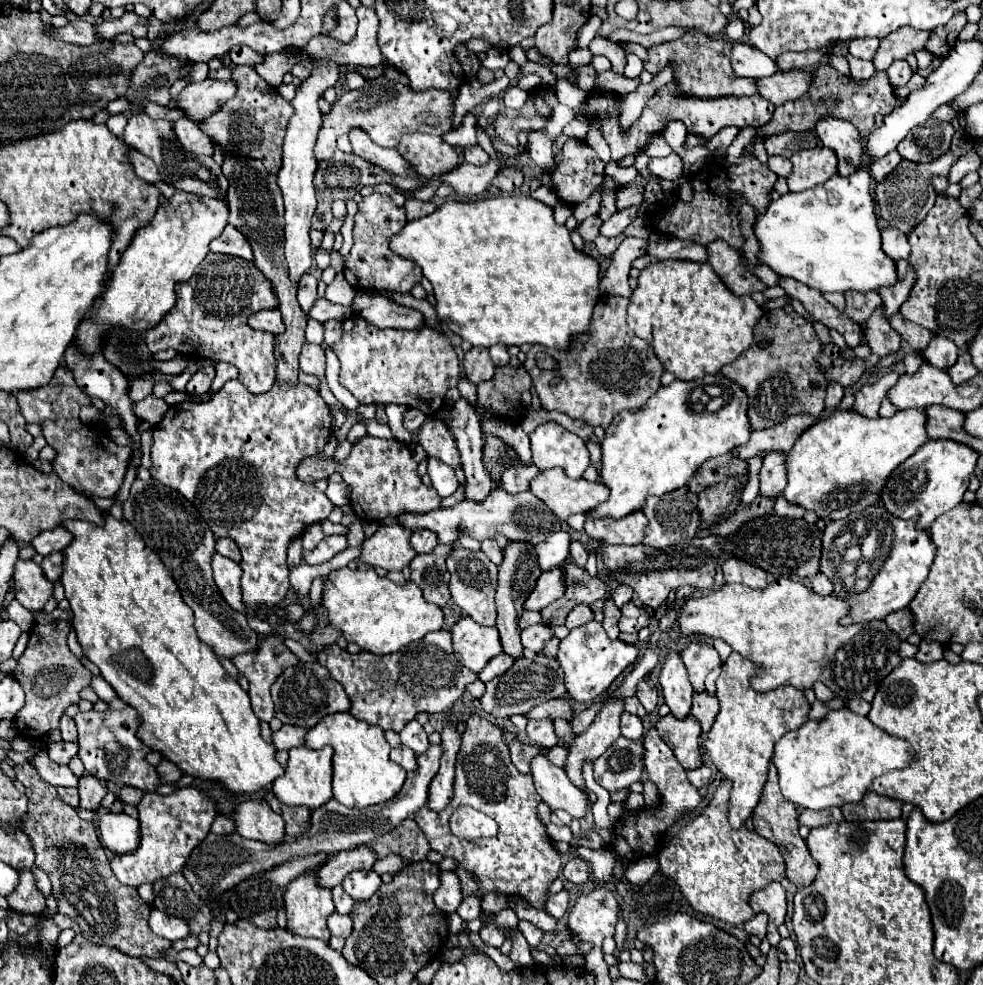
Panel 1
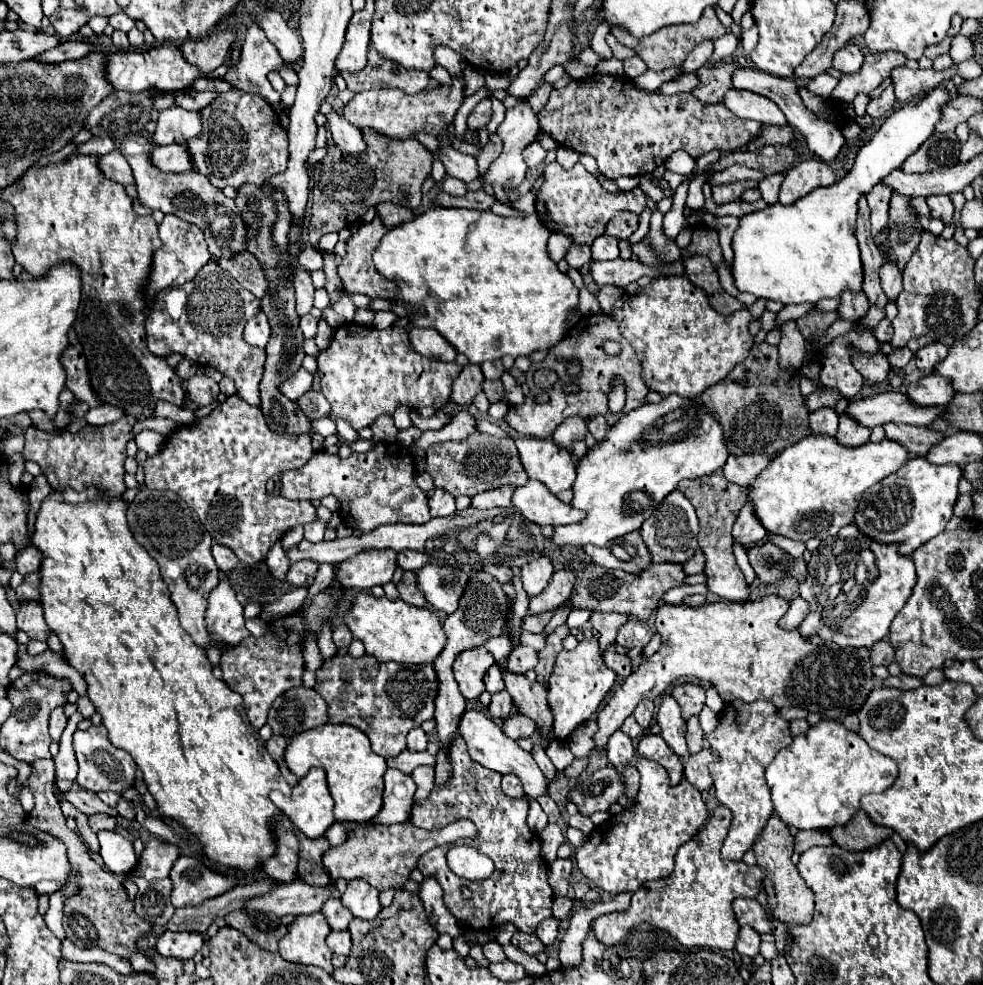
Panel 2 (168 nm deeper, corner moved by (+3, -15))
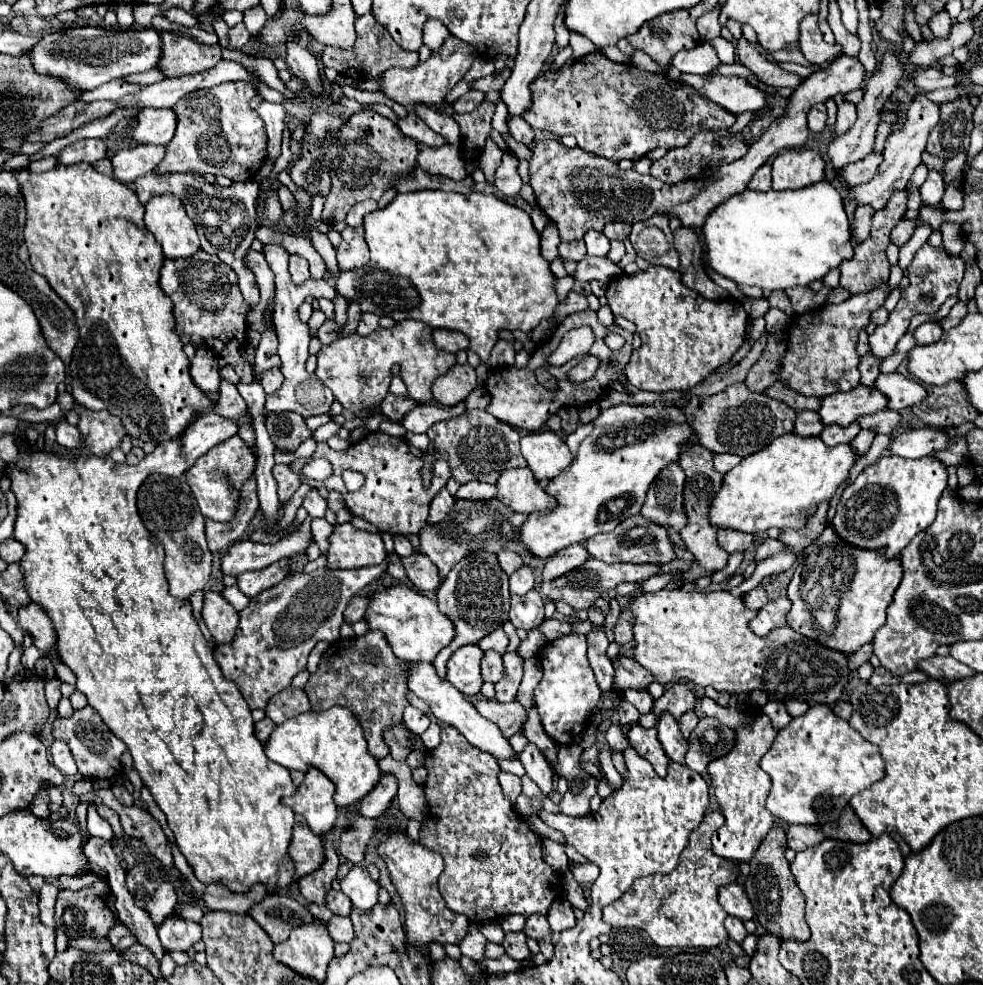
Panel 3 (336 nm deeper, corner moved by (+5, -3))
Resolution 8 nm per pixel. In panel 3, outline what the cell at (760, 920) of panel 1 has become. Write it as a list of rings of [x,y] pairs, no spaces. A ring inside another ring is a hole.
[[[727,917],[727,919],[725,919],[725,929],[727,929],[729,937],[731,937],[733,941],[737,941],[737,943],[741,943],[741,941],[747,937],[747,931],[745,931],[745,927],[743,927],[743,921],[737,919],[737,917]]]

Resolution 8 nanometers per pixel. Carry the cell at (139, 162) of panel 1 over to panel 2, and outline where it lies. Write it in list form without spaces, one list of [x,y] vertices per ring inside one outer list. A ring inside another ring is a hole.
[[[111,151],[107,155],[99,157],[99,169],[103,171],[103,175],[115,183],[121,185],[133,185],[133,171],[129,167],[129,163],[125,161],[125,157],[119,151]]]

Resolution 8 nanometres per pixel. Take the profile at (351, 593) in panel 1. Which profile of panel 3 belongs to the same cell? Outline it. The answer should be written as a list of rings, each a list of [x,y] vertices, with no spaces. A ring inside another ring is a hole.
[[[405,585],[373,593],[365,621],[369,623],[369,629],[385,633],[389,647],[401,661],[433,661],[435,655],[455,637],[455,627],[449,617],[439,611],[437,601]]]

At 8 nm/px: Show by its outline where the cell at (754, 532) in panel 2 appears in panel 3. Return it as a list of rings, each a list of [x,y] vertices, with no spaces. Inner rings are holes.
[[[719,531],[717,533],[717,543],[729,553],[737,553],[737,551],[747,551],[751,545],[753,545],[753,535],[745,535],[745,533],[739,533],[739,531]]]

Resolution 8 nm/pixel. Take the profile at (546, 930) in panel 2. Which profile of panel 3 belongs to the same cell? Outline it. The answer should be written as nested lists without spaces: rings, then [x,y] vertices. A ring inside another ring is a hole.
[[[531,915],[531,917],[527,917],[527,923],[525,923],[525,927],[523,927],[523,933],[525,933],[527,937],[531,937],[531,939],[537,939],[537,941],[545,939],[545,937],[549,935],[549,931],[551,931],[551,927],[549,927],[549,923],[547,923],[547,917],[541,917],[541,915]]]

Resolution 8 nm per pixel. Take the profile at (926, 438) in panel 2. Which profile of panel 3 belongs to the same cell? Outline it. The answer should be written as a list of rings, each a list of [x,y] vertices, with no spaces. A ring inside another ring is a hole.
[[[885,409],[885,411],[877,411],[873,415],[863,415],[861,419],[857,419],[861,429],[871,429],[875,433],[895,433],[899,427],[901,415],[897,411]]]

